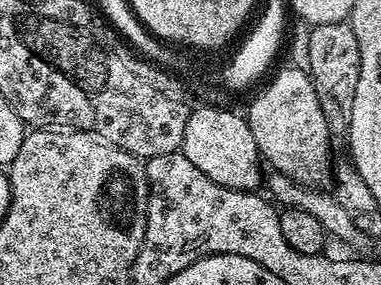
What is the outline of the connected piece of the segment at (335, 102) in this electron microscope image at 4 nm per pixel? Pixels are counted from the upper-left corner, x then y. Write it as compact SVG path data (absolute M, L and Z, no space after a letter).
M349 23L318 24L310 28L307 56L310 65L310 80L316 90L316 98L320 100L320 110L324 110L324 118L328 122L331 137L345 137L350 131L352 122L352 98L356 98L356 82L360 78L360 46L356 42L356 34Z

